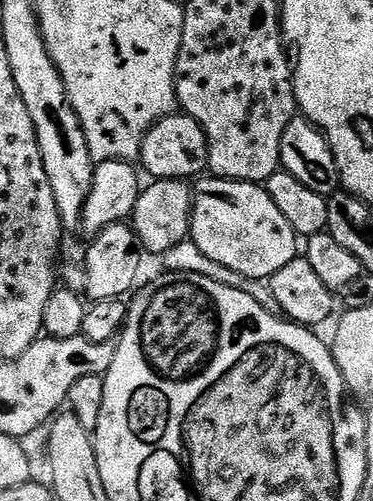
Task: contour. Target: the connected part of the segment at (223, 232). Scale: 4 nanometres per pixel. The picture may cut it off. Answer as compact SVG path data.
M216 177L202 178L197 185L193 191L189 239L199 249L199 253L207 253L210 264L217 266L218 263L219 266L226 267L231 274L242 275L245 279L268 281L272 275L279 273L279 269L283 269L283 265L291 265L291 261L298 258L298 233L291 229L291 221L287 221L287 217L279 213L279 208L275 206L275 201L271 201L264 186L256 183L237 183L234 179Z

